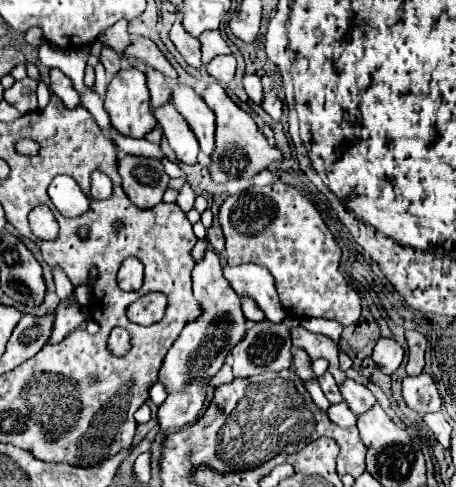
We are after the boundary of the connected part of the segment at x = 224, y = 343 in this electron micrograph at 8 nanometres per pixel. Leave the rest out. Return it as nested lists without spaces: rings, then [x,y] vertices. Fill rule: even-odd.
[[[208,247],[202,261],[196,263],[192,269],[192,281],[194,297],[202,305],[202,317],[184,327],[158,373],[159,382],[168,391],[168,399],[158,409],[160,429],[182,429],[198,419],[204,409],[208,379],[222,367],[224,357],[246,333],[246,319],[240,309],[240,299],[224,279],[218,253],[214,249]]]

